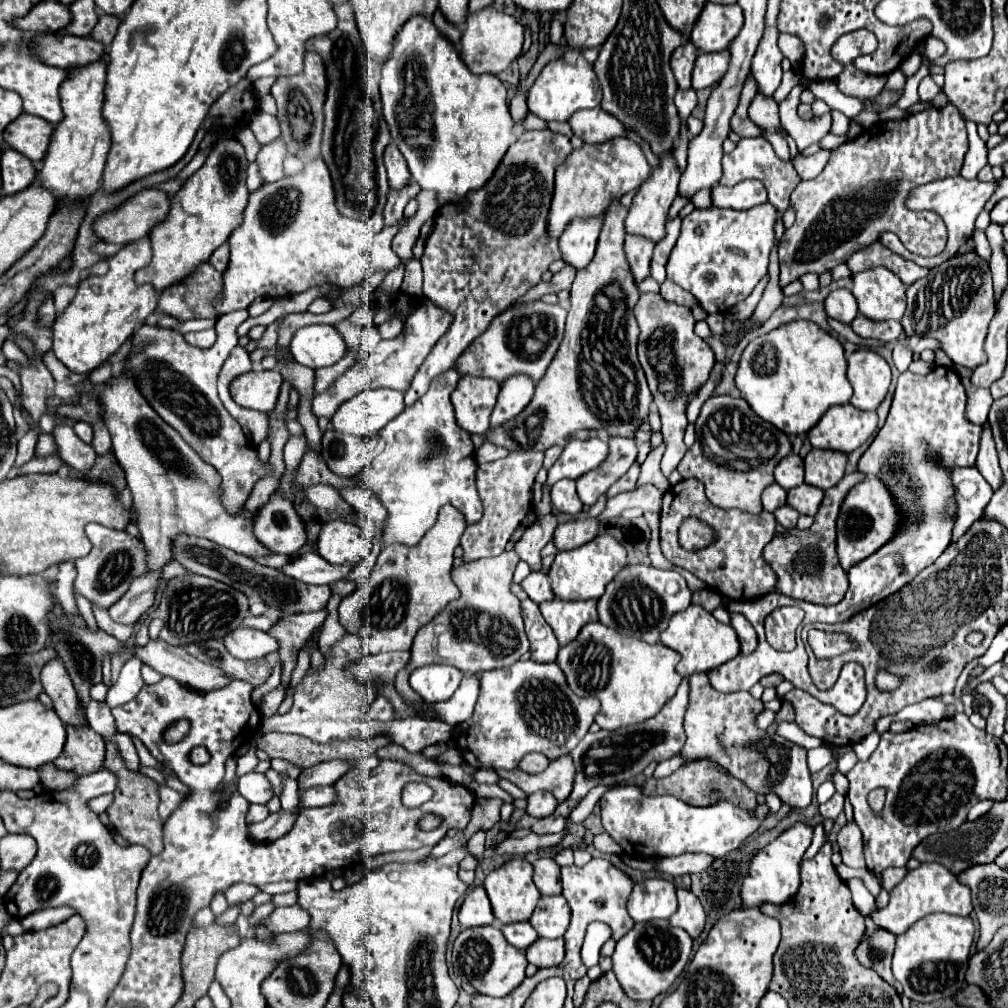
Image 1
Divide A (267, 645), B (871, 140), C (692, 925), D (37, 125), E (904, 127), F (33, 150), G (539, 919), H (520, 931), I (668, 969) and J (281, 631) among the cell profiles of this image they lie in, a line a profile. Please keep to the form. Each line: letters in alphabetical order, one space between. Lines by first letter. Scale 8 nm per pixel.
A
B E
C
D F
G
H
I
J

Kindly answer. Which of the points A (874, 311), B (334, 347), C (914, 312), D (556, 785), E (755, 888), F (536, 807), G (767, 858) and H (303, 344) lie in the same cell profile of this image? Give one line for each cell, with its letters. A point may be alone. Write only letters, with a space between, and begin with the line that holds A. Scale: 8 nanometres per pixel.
A
B H
C
D
E G
F

